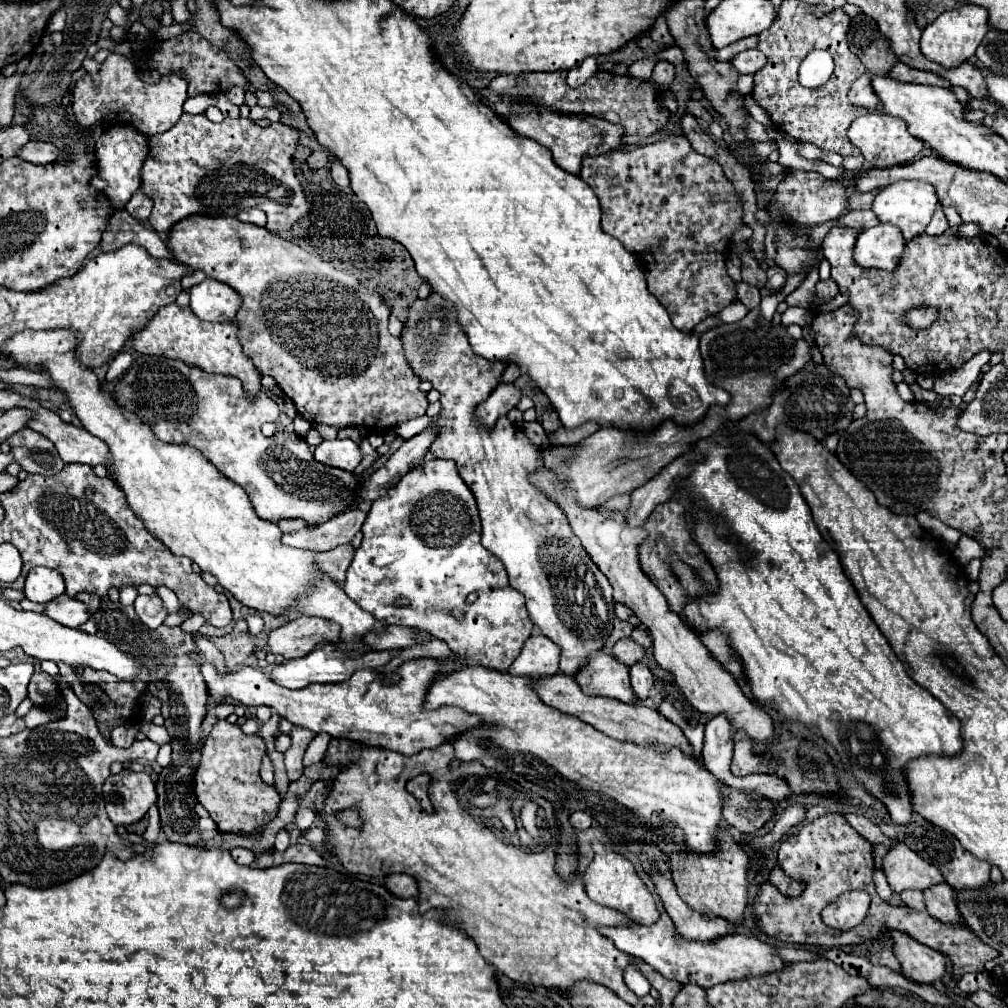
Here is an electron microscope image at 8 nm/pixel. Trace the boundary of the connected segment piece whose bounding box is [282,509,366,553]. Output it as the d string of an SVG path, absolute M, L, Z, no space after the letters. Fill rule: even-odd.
M360 509L346 511L318 527L306 527L302 531L284 533L282 543L298 547L298 549L310 549L310 551L330 551L338 545L350 543L352 537L360 531L362 523L366 521L366 513Z

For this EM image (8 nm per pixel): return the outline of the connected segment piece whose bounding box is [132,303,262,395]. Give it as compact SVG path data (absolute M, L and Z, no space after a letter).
M176 303L162 307L150 323L146 323L144 329L132 335L134 349L144 355L164 355L170 359L180 359L184 363L192 363L196 367L202 367L206 373L220 373L228 377L236 377L242 381L244 391L248 395L258 395L260 375L256 367L250 363L250 359L242 353L242 345L238 339L238 325L232 323L210 323L198 319L190 307L180 307Z

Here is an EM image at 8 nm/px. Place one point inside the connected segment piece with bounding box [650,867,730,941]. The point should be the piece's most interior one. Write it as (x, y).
(693, 925)

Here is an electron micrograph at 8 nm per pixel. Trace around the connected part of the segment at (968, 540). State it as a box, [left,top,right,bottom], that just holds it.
[954,535,986,565]

